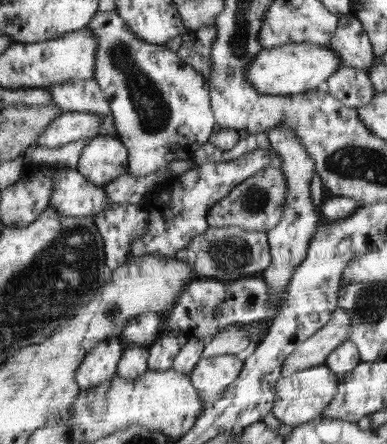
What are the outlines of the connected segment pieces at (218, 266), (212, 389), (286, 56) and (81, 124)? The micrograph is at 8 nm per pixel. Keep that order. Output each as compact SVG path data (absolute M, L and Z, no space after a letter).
M208 227L202 234L195 236L186 249L176 254L176 258L193 266L193 275L199 280L233 281L248 276L260 275L273 260L267 231L246 231L230 227Z
M233 354L201 358L189 378L198 384L198 392L208 402L220 400L226 388L236 380L242 370L242 360Z
M309 42L283 44L264 49L252 59L245 68L245 79L258 92L266 95L300 95L312 89L321 88L340 67L339 56L329 44L320 46Z
M62 111L56 120L46 127L36 145L53 149L77 140L91 140L101 132L101 116L96 113Z

